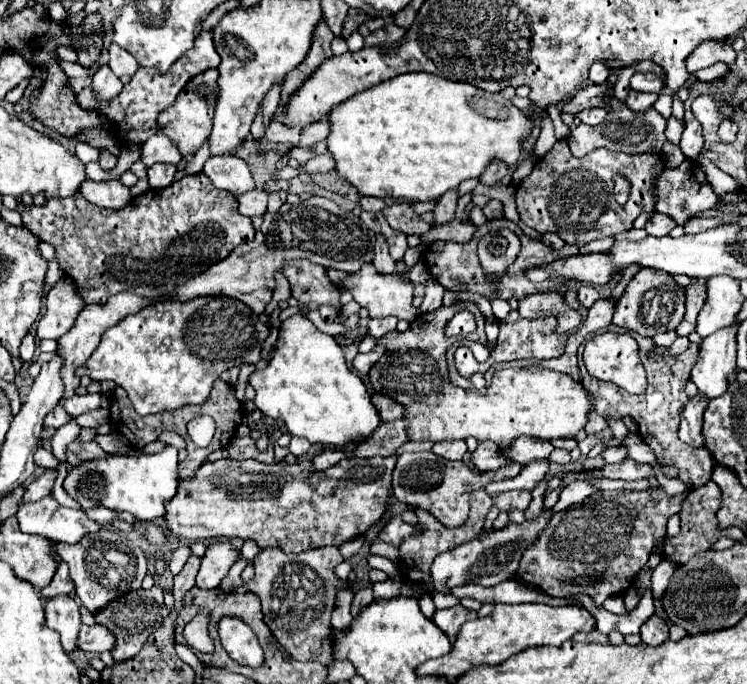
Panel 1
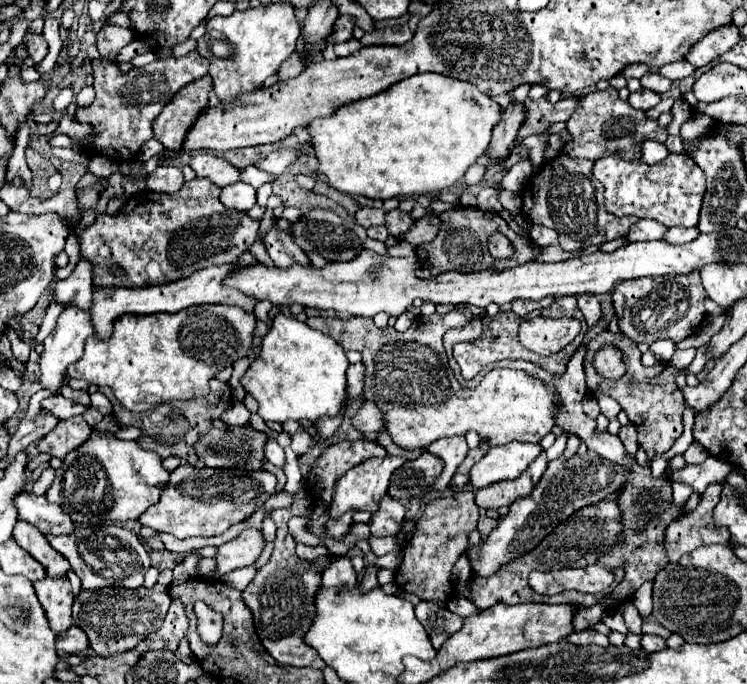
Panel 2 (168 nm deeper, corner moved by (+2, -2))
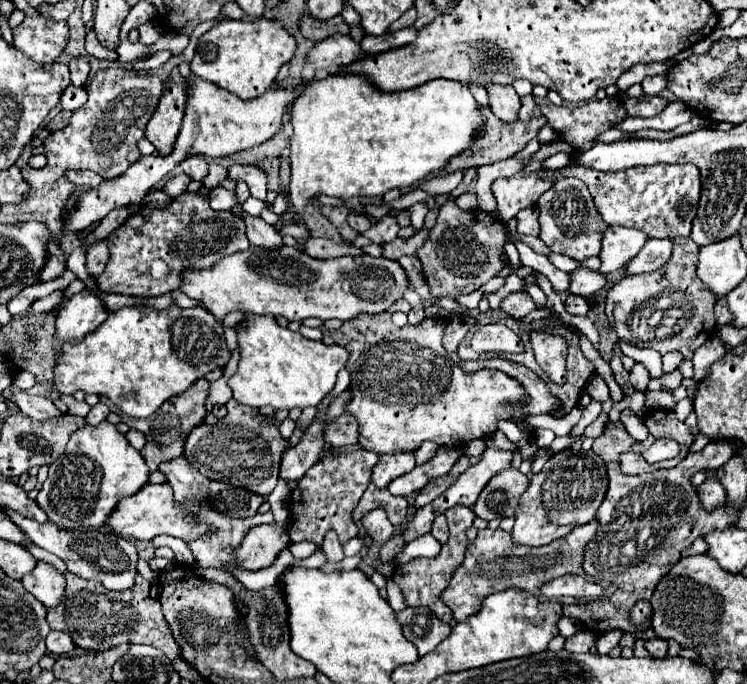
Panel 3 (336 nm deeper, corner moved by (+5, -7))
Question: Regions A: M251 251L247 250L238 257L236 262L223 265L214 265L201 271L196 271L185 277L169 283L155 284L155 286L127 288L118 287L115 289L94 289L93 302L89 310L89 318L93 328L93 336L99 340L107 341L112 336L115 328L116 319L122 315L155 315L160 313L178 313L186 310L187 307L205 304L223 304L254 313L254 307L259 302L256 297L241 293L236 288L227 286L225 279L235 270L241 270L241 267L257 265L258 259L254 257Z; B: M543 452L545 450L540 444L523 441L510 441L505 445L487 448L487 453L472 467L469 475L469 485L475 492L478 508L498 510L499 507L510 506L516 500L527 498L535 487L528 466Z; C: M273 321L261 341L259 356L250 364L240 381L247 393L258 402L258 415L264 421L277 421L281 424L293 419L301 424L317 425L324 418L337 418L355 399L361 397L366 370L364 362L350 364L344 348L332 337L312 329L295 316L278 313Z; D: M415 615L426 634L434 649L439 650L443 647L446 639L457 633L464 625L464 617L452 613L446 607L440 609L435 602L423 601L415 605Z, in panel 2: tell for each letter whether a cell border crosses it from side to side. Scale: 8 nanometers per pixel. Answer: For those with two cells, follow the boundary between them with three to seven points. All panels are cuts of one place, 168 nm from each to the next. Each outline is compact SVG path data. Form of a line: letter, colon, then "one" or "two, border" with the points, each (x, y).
A: one
B: two, border (527, 470), (524, 470), (515, 478), (497, 480), (474, 491)
C: two, border (350, 364), (346, 369), (347, 406)
D: one

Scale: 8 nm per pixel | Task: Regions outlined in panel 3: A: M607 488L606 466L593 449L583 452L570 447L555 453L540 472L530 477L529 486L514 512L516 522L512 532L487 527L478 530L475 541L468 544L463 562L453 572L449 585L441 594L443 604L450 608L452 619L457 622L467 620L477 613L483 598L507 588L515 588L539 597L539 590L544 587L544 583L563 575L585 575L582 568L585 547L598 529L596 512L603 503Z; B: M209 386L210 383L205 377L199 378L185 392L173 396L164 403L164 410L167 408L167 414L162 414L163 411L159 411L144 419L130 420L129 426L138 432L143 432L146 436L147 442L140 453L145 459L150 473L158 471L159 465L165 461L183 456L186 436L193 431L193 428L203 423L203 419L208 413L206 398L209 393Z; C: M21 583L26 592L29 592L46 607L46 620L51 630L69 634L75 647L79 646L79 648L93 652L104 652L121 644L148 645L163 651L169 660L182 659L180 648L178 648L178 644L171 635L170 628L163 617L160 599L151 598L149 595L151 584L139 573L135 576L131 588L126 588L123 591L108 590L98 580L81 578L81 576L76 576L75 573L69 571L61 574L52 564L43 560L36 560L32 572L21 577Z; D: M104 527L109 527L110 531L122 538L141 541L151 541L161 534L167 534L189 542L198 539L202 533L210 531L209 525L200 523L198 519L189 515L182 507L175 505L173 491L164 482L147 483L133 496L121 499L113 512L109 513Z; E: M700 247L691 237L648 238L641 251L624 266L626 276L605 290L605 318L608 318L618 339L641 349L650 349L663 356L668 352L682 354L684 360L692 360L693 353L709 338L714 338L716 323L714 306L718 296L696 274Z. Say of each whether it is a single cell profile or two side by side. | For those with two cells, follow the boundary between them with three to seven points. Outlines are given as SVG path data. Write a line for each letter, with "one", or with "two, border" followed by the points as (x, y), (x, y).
A: two, border (595, 519), (577, 525), (567, 535), (540, 546), (515, 542), (511, 538), (512, 532)
B: one
C: two, border (63, 574), (65, 582), (62, 598), (54, 607), (46, 608)
D: one
E: two, border (672, 239), (671, 255), (659, 269), (626, 275)

